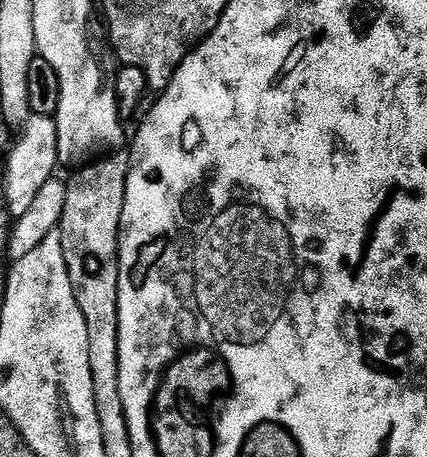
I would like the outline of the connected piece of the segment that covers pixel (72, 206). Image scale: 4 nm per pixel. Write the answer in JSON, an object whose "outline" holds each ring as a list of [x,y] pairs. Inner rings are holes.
{"outline":[[[121,152],[114,153],[112,156],[101,156],[96,160],[90,161],[88,164],[82,165],[80,168],[72,171],[73,179],[69,178],[66,188],[66,204],[63,208],[59,230],[69,230],[69,242],[73,242],[73,246],[81,246],[81,250],[73,250],[73,254],[85,254],[85,262],[89,262],[89,254],[97,254],[97,262],[102,266],[116,267],[119,262],[119,231],[121,229],[121,208],[125,199],[125,175],[129,173],[129,162],[127,158],[121,155]]]}

